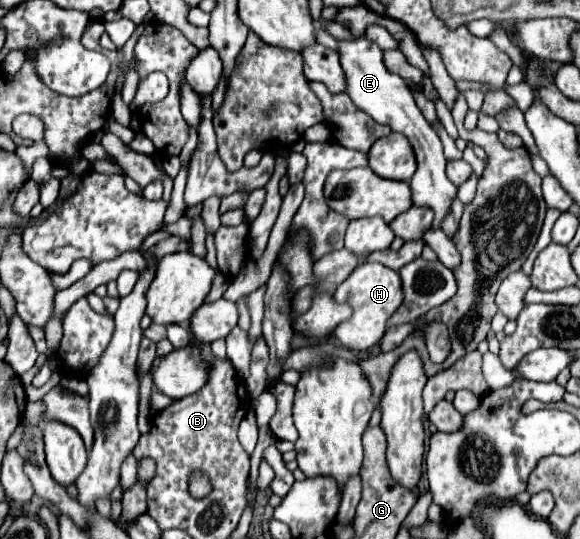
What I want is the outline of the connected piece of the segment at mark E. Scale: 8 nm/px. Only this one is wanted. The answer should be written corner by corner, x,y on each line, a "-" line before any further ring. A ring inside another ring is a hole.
358,36
350,42
338,40
336,52
340,56
344,80
348,82
346,94
350,94
352,102
358,108
362,108
364,112
368,112
378,124
388,124
394,132
402,132
410,140
416,160
418,160
418,170
410,180
412,200
414,200
414,206
430,208
434,212
432,230
438,230
452,206
452,198
456,198
456,194
458,194
458,188
446,176
446,158
444,158
442,142
440,142
438,134
426,122
426,118
420,114
420,108
416,106
414,96
412,96
410,88
406,86
404,78
386,70
384,54
374,42
366,40
366,36

